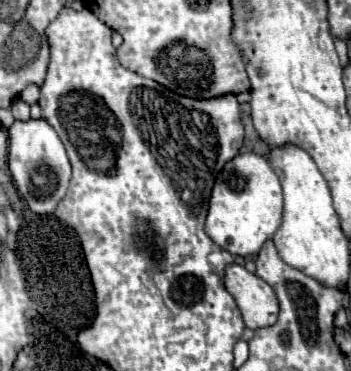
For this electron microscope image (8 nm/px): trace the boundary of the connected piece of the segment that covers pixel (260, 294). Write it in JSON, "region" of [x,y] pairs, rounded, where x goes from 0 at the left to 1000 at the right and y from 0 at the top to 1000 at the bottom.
{"region":[[[650,712],[638,739],[644,782],[667,798],[701,884],[775,879],[792,857],[792,809],[769,765],[684,712]]]}

